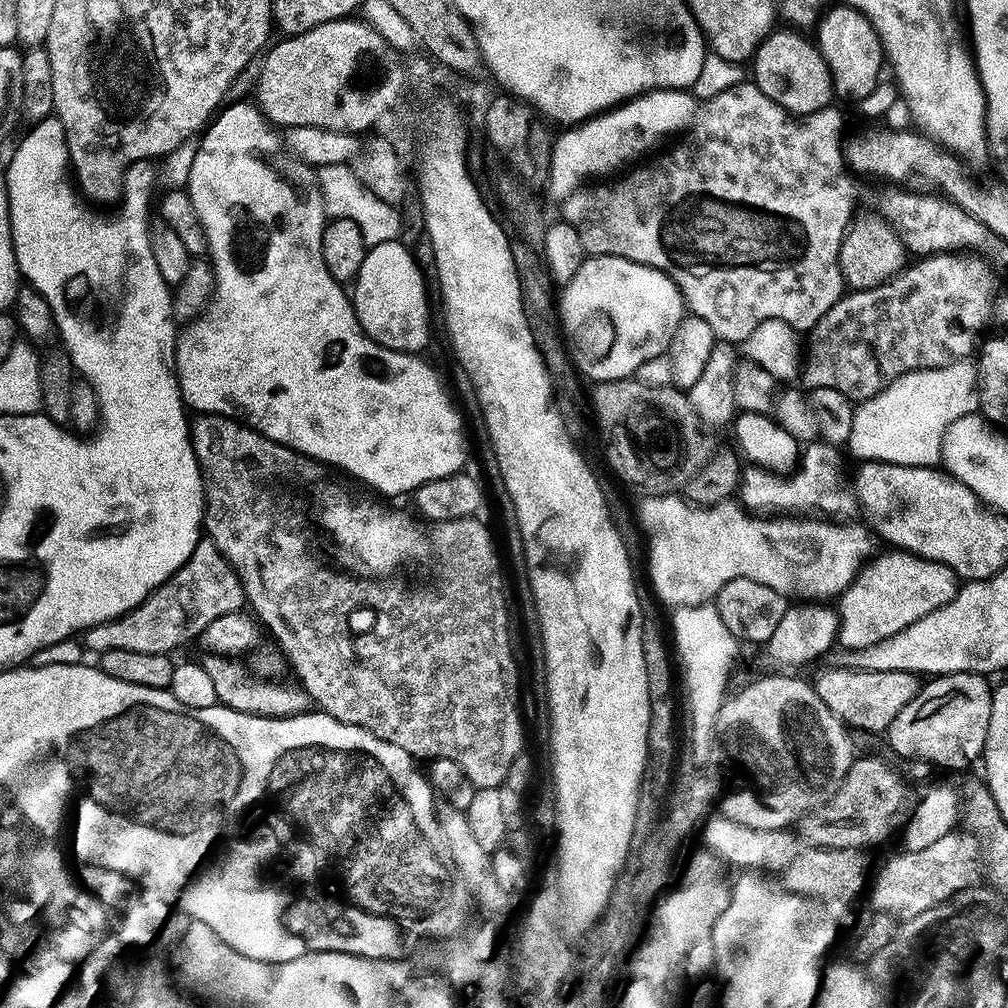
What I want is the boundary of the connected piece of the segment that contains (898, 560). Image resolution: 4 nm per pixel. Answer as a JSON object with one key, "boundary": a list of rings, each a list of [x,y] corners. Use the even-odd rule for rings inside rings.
{"boundary":[[[884,551],[888,552],[873,555],[838,597],[838,644],[841,649],[874,646],[956,597],[958,577],[950,566],[923,560],[911,552]]]}

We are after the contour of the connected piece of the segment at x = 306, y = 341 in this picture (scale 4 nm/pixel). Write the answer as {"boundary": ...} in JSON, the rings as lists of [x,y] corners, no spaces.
{"boundary":[[[244,102],[229,103],[207,125],[203,133],[204,138],[201,141],[199,139],[186,185],[190,202],[194,202],[194,210],[200,219],[200,228],[206,234],[208,243],[206,256],[211,263],[215,288],[208,307],[179,333],[176,341],[174,367],[176,380],[180,384],[180,395],[183,396],[185,405],[196,414],[205,412],[222,414],[228,410],[228,404],[233,404],[241,412],[239,415],[246,416],[244,418],[251,427],[261,432],[266,438],[270,438],[276,444],[286,444],[289,448],[295,448],[301,456],[323,462],[325,465],[328,463],[336,468],[345,468],[350,475],[357,476],[362,483],[377,488],[384,496],[400,496],[403,492],[412,494],[418,486],[426,482],[453,476],[455,472],[465,467],[464,426],[466,430],[466,424],[464,420],[460,421],[460,416],[456,413],[456,408],[452,405],[452,400],[448,397],[439,374],[426,361],[420,360],[424,358],[419,355],[411,352],[395,352],[393,348],[383,348],[377,340],[372,340],[362,330],[356,311],[352,308],[349,293],[345,289],[344,292],[340,289],[343,287],[338,286],[338,281],[329,275],[320,258],[320,243],[326,217],[323,198],[320,196],[317,184],[317,173],[285,151],[278,136],[276,138],[271,132],[273,129],[269,121],[265,119],[258,107],[247,108],[247,106],[248,104]]]}

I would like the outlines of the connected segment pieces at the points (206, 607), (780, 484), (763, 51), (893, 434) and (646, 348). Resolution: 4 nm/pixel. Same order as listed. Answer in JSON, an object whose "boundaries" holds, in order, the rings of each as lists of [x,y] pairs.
{"boundaries":[[[[207,538],[196,544],[194,554],[169,580],[156,588],[136,608],[83,633],[84,644],[93,654],[106,650],[134,650],[137,654],[172,654],[175,648],[197,639],[210,622],[245,607],[243,586],[218,546]]],[[[821,440],[805,445],[795,470],[787,476],[769,472],[765,468],[748,466],[741,473],[738,498],[741,505],[752,512],[799,512],[816,514],[838,522],[850,522],[859,517],[859,504],[855,493],[849,488],[842,488],[844,474],[843,452],[837,445]]],[[[773,30],[752,55],[751,79],[766,94],[766,98],[774,98],[786,111],[797,118],[814,116],[818,110],[829,107],[833,103],[832,76],[820,53],[819,47],[807,35],[796,30]]],[[[971,359],[955,360],[938,368],[914,370],[898,377],[874,397],[855,407],[854,425],[847,447],[861,461],[874,460],[894,465],[935,467],[942,458],[940,450],[945,430],[958,418],[973,415],[979,407],[976,365]]],[[[588,256],[584,261],[584,265],[578,270],[578,274],[574,274],[574,278],[570,278],[570,282],[563,285],[562,292],[564,297],[559,297],[558,300],[558,316],[562,321],[563,331],[566,333],[567,343],[570,345],[570,356],[574,361],[575,367],[581,373],[584,372],[592,379],[592,382],[599,382],[602,380],[622,380],[631,377],[640,367],[643,366],[647,360],[652,360],[655,356],[660,356],[669,351],[672,335],[678,330],[681,320],[686,315],[686,305],[680,296],[680,292],[676,289],[676,284],[664,272],[660,272],[657,268],[651,268],[645,264],[639,264],[633,260],[626,258],[618,258],[617,256]]]]}

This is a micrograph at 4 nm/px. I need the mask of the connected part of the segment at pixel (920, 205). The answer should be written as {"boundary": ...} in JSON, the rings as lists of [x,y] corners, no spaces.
{"boundary":[[[886,186],[880,192],[878,212],[896,232],[899,240],[913,257],[933,256],[936,253],[959,253],[961,250],[988,248],[994,243],[994,236],[987,226],[978,222],[943,195],[931,196],[928,192],[907,192],[904,186]]]}

